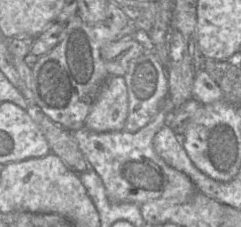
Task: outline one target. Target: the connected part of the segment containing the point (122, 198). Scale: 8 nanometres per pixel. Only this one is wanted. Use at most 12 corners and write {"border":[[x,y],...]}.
{"border":[[168,94],[135,133],[71,131],[111,203],[182,204],[199,192],[153,148]]}

